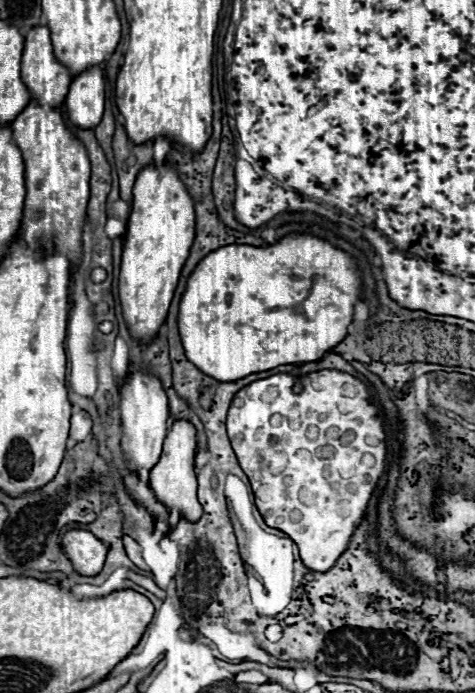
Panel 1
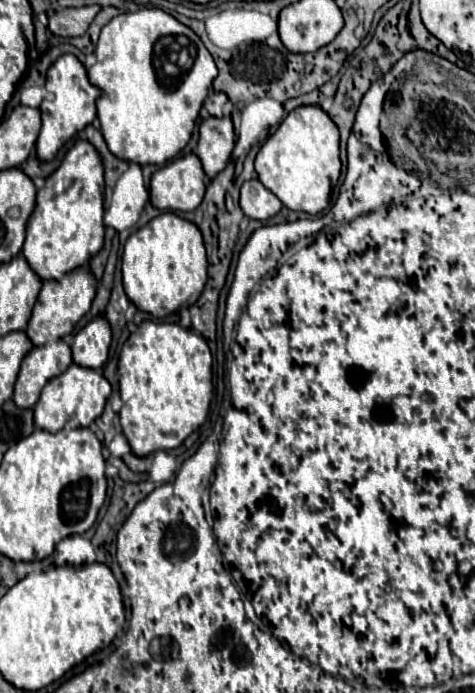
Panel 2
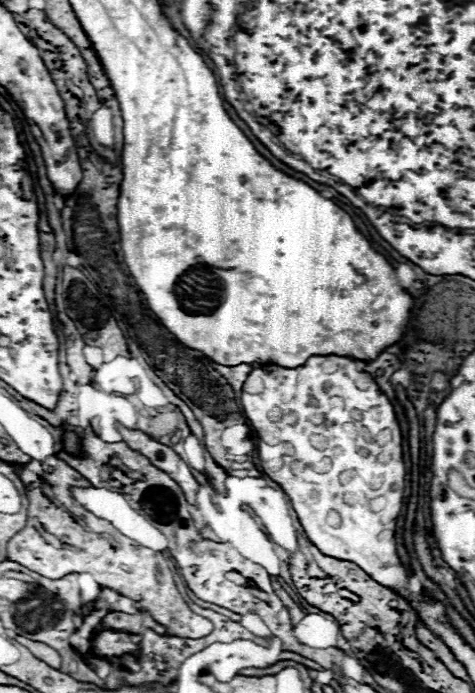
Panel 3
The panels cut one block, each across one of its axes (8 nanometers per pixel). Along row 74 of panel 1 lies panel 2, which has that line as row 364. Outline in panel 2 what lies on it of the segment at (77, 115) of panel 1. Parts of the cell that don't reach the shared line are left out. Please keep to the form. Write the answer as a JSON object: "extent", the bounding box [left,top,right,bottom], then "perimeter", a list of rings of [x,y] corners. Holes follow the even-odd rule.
{"extent":[72,316,112,370],"perimeter":[[[104,316],[94,318],[84,330],[74,336],[72,358],[78,366],[100,370],[108,358],[108,346],[112,340],[110,324]]]}

